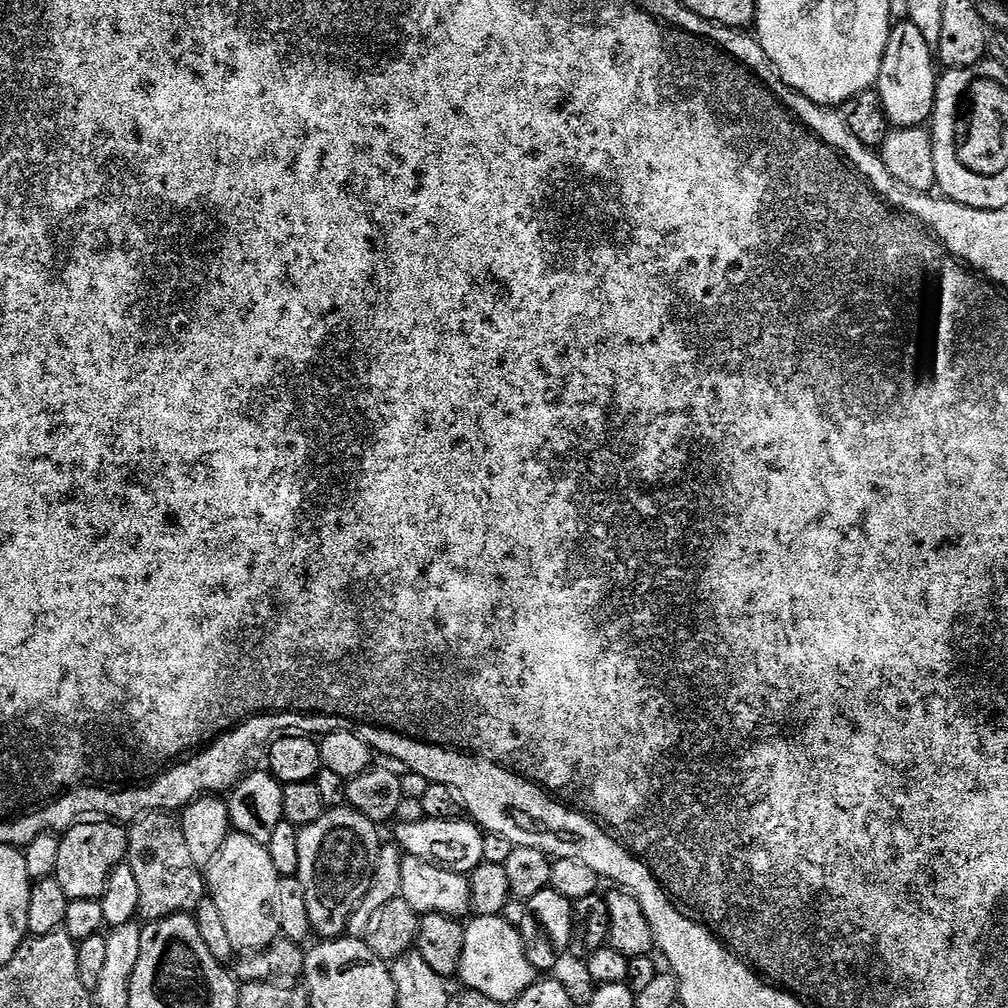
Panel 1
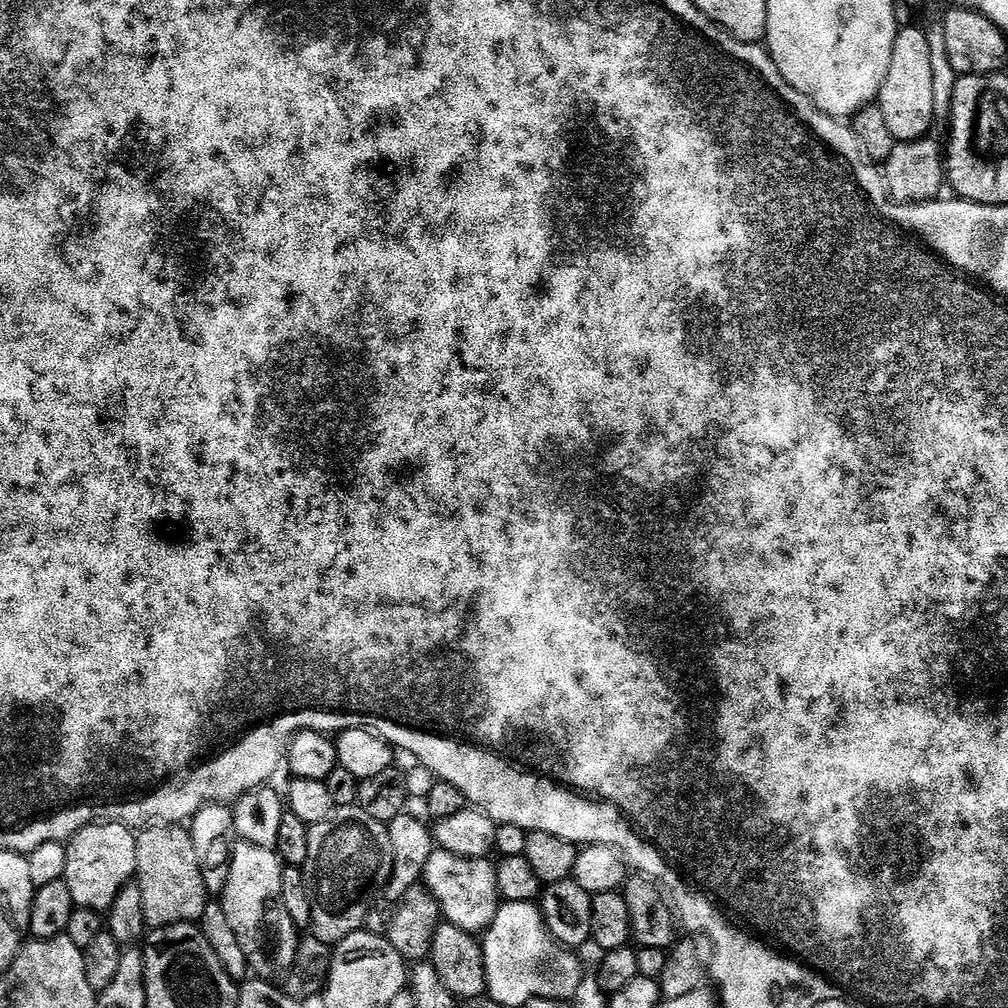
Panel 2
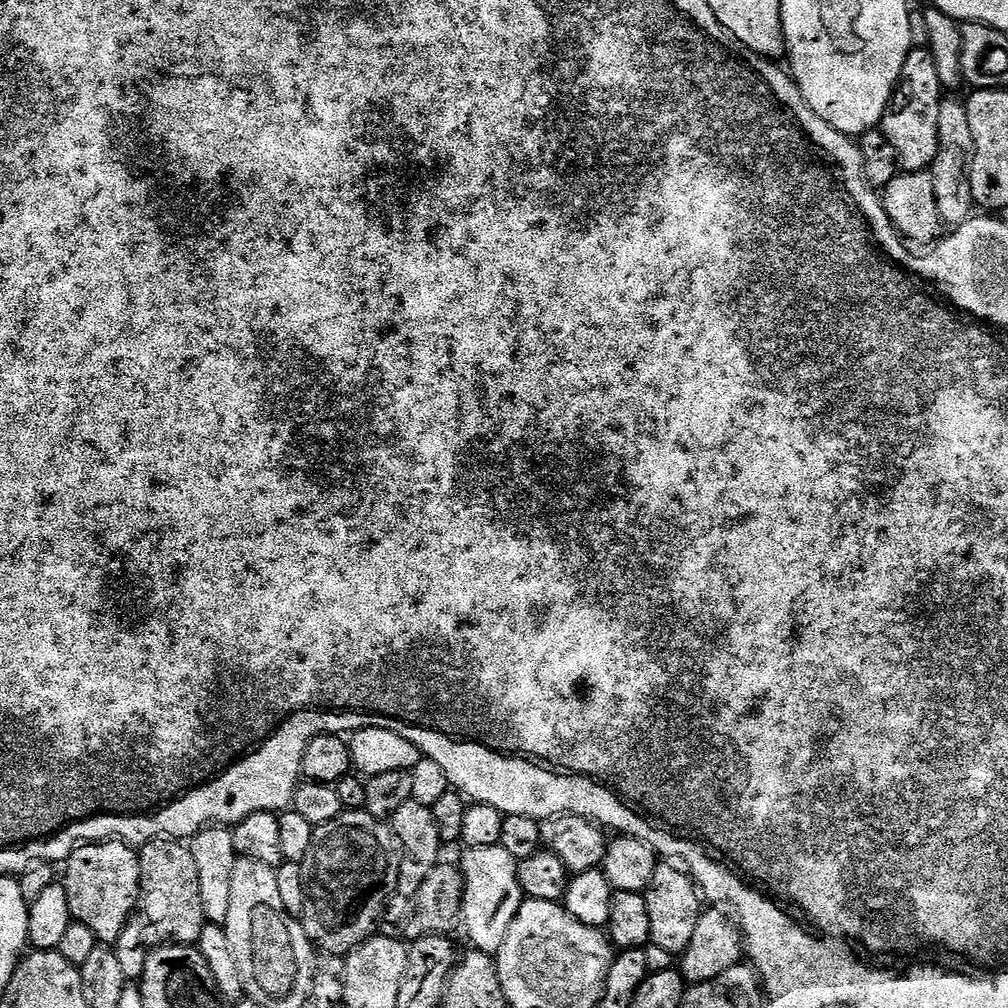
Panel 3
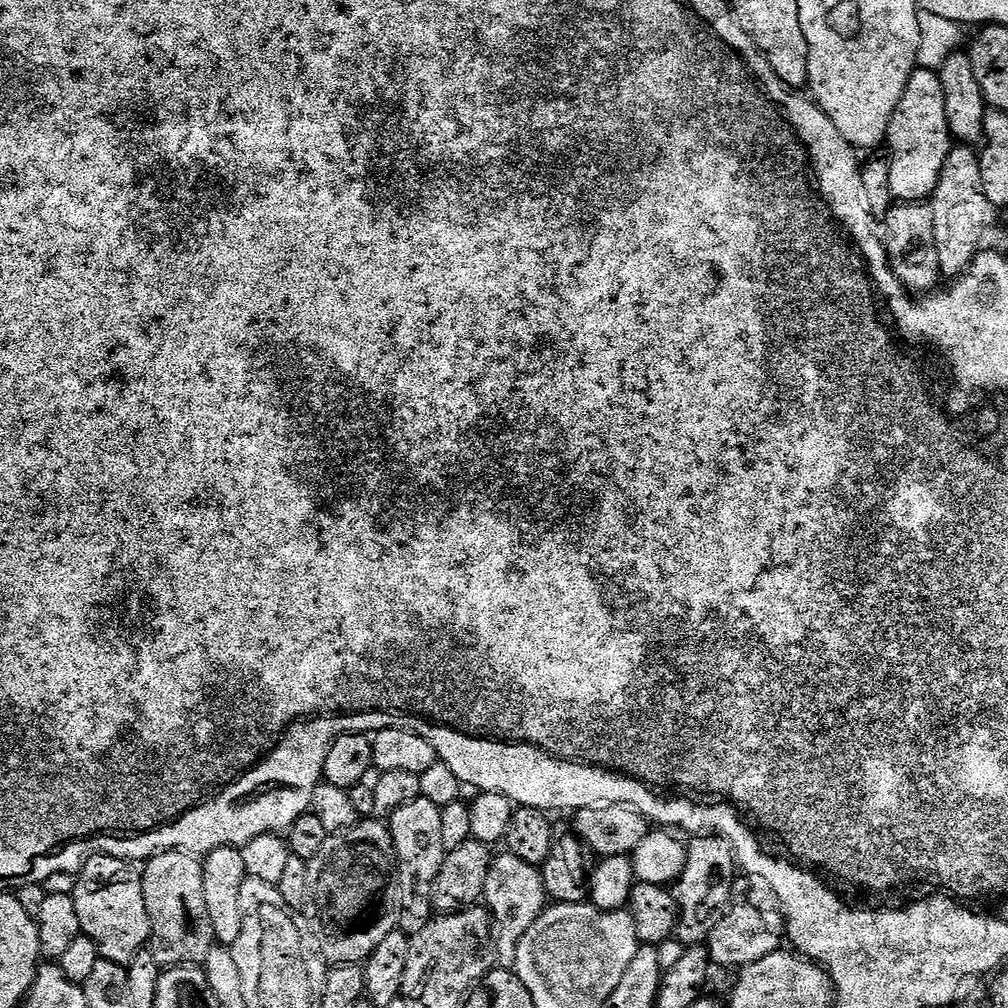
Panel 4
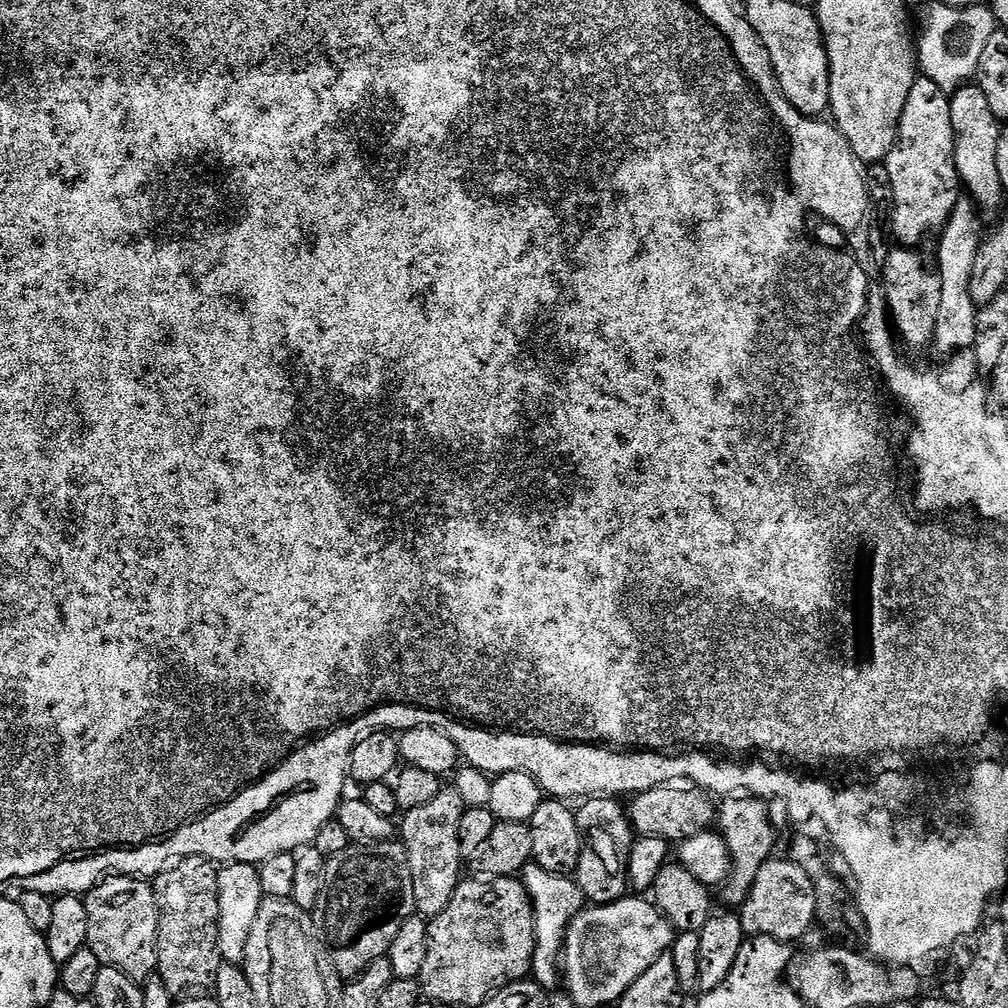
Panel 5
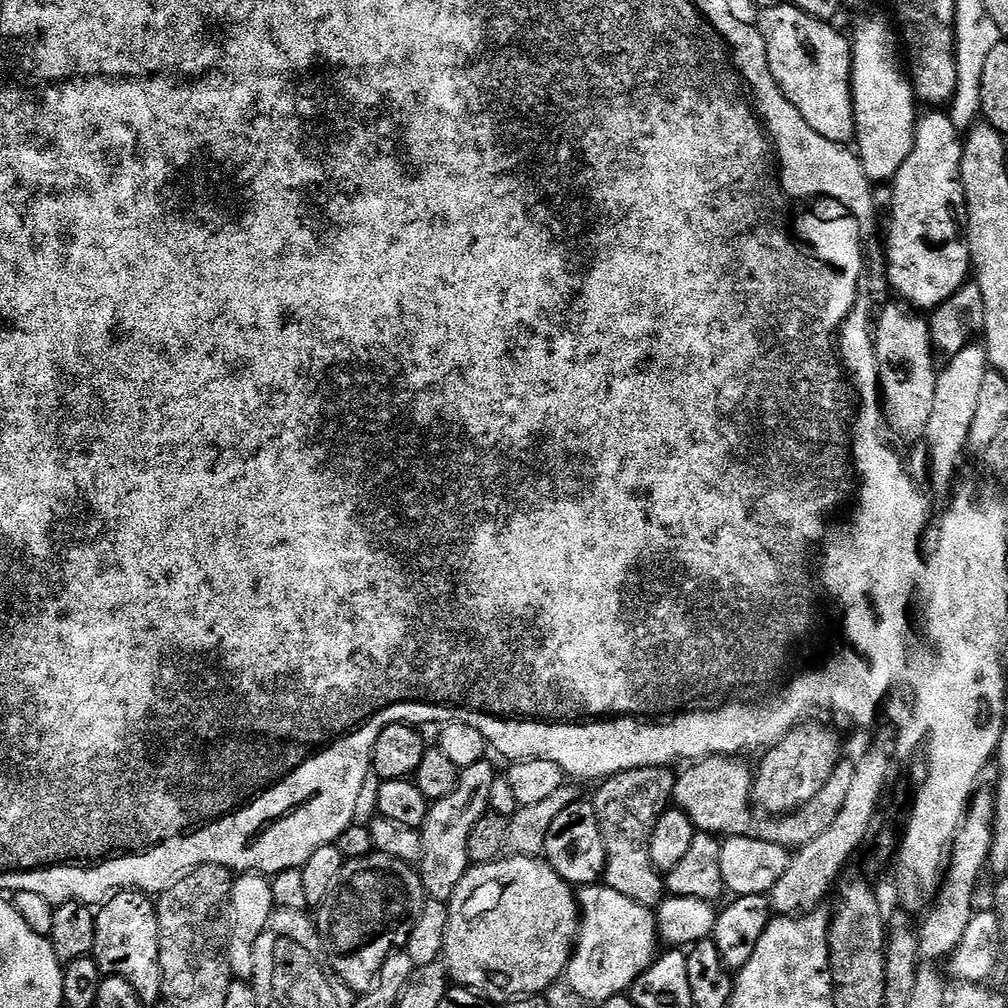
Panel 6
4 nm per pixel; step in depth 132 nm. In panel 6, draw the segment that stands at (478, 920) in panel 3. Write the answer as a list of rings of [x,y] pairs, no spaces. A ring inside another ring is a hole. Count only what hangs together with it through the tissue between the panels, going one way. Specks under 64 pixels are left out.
[[[603,882],[581,887],[578,899],[580,932],[568,962],[566,981],[574,995],[603,1006],[610,998],[627,993],[656,959],[656,913],[645,904],[634,902],[634,898],[626,898],[626,894],[618,894],[618,890]]]

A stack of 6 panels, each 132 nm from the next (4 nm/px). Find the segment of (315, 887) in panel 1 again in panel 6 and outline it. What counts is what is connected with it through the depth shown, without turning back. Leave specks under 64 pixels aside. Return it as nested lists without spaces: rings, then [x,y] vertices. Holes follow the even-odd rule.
[[[379,854],[347,861],[334,890],[318,909],[320,917],[317,915],[314,920],[324,942],[326,959],[342,983],[356,994],[371,992],[385,962],[407,945],[425,903],[424,883],[413,865]]]

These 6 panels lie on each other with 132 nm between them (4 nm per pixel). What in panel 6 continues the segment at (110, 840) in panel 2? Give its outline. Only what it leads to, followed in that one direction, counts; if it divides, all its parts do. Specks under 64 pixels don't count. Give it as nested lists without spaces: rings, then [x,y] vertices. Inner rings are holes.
[[[135,890],[109,895],[96,912],[96,933],[92,947],[92,956],[101,973],[126,979],[146,1006],[159,1003],[164,988],[156,905],[157,901],[151,895]]]

